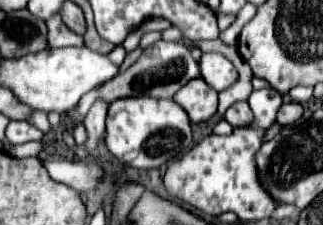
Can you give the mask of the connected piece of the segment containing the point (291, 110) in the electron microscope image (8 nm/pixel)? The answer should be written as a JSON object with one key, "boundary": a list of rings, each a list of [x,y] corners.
{"boundary":[[[284,103],[278,111],[278,117],[276,117],[276,123],[280,125],[292,125],[294,121],[298,121],[302,117],[302,105],[298,103]]]}

